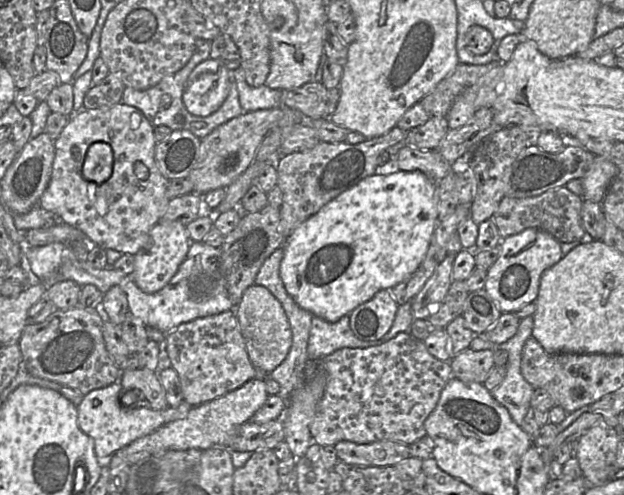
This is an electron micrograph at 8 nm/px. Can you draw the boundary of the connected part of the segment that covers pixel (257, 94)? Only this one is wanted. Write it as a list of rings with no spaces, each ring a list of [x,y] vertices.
[[[241,66],[230,72],[238,89],[239,103],[243,112],[283,107],[281,105],[282,90],[270,88],[266,83],[251,87],[245,80]]]

